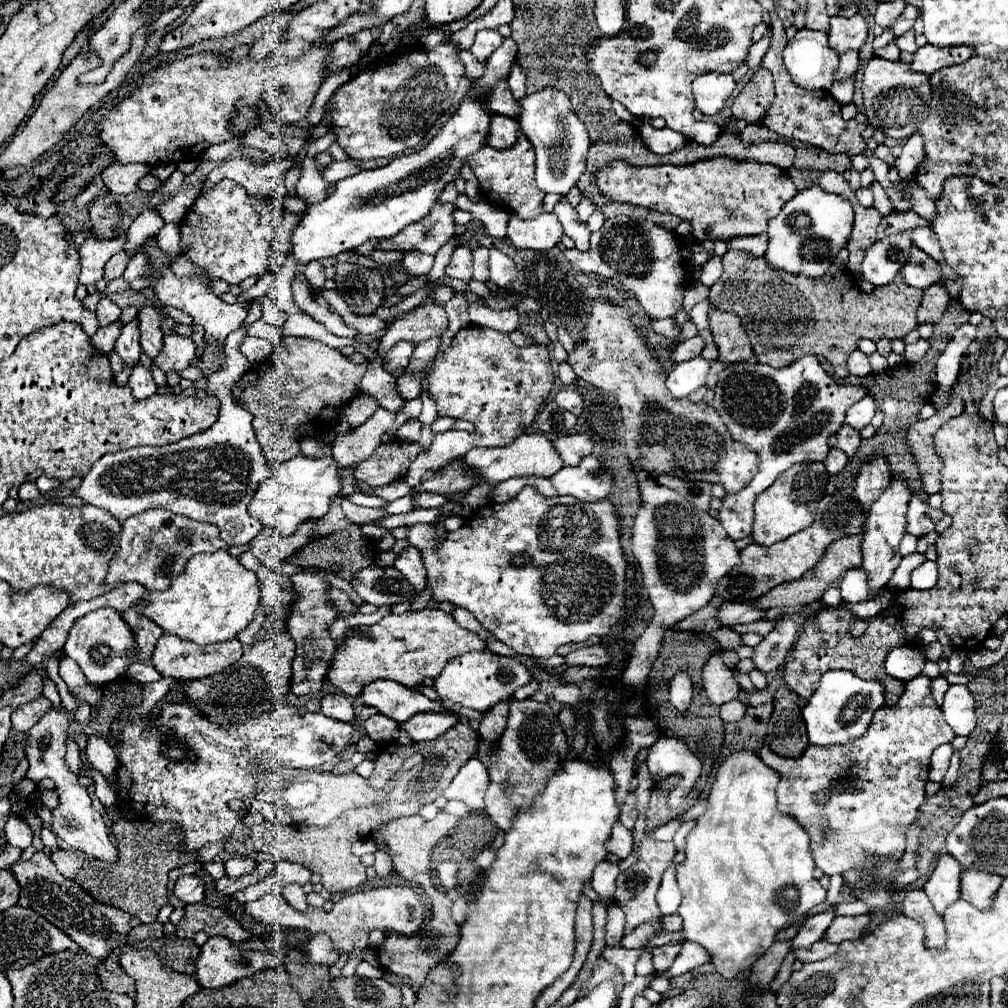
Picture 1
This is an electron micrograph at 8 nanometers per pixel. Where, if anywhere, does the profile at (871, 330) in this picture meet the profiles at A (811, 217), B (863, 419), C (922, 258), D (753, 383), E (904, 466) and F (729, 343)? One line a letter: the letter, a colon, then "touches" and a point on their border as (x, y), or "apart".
A: touches (795, 274)
B: apart
C: touches (910, 284)
D: touches (788, 365)
E: touches (842, 377)
F: touches (740, 324)

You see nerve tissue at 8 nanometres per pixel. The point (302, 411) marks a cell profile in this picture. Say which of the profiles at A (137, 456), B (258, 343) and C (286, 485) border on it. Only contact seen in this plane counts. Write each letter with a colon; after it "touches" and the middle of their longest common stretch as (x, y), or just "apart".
A: touches (252, 417)
B: touches (264, 360)
C: touches (286, 459)

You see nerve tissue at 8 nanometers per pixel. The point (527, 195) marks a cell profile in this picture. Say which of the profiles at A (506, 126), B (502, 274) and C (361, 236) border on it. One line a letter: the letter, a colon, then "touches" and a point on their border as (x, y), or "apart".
A: touches (506, 148)
B: apart
C: touches (476, 152)

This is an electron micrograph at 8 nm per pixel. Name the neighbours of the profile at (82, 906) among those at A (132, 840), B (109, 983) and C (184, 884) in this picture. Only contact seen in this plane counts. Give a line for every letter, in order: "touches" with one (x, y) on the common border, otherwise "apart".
A: touches (85, 890)
B: touches (108, 954)
C: apart

